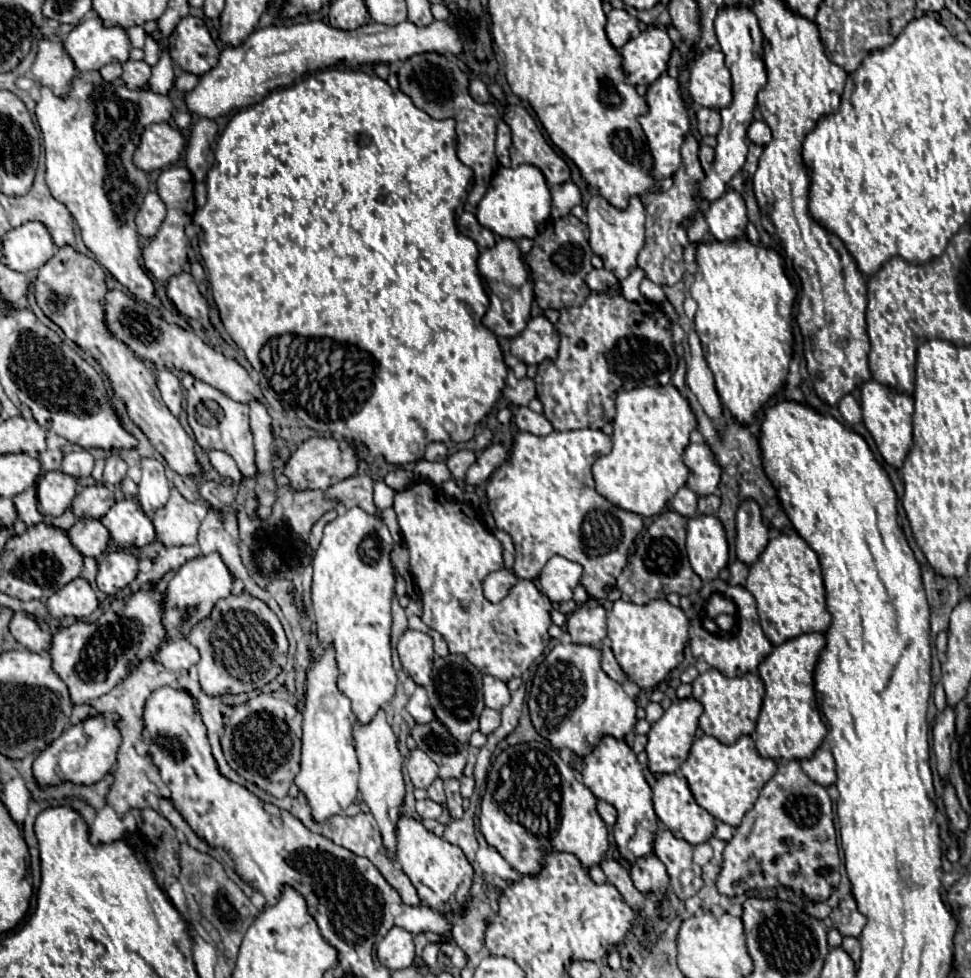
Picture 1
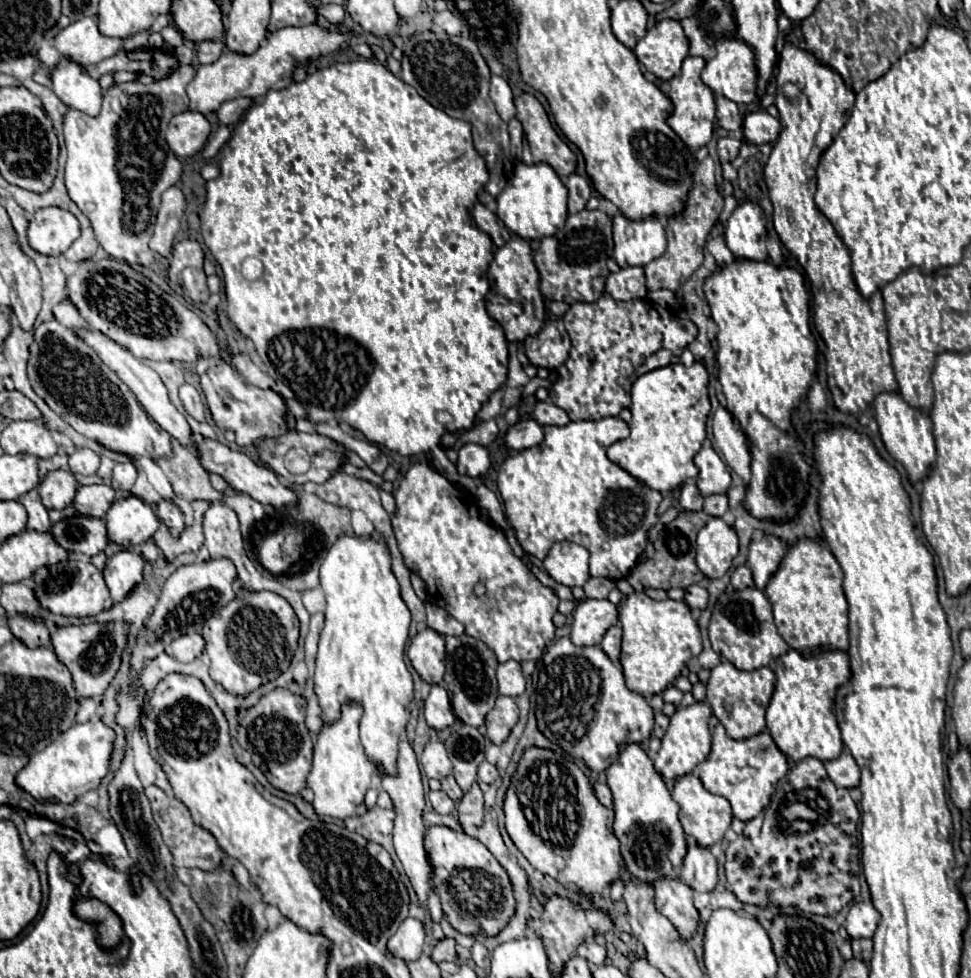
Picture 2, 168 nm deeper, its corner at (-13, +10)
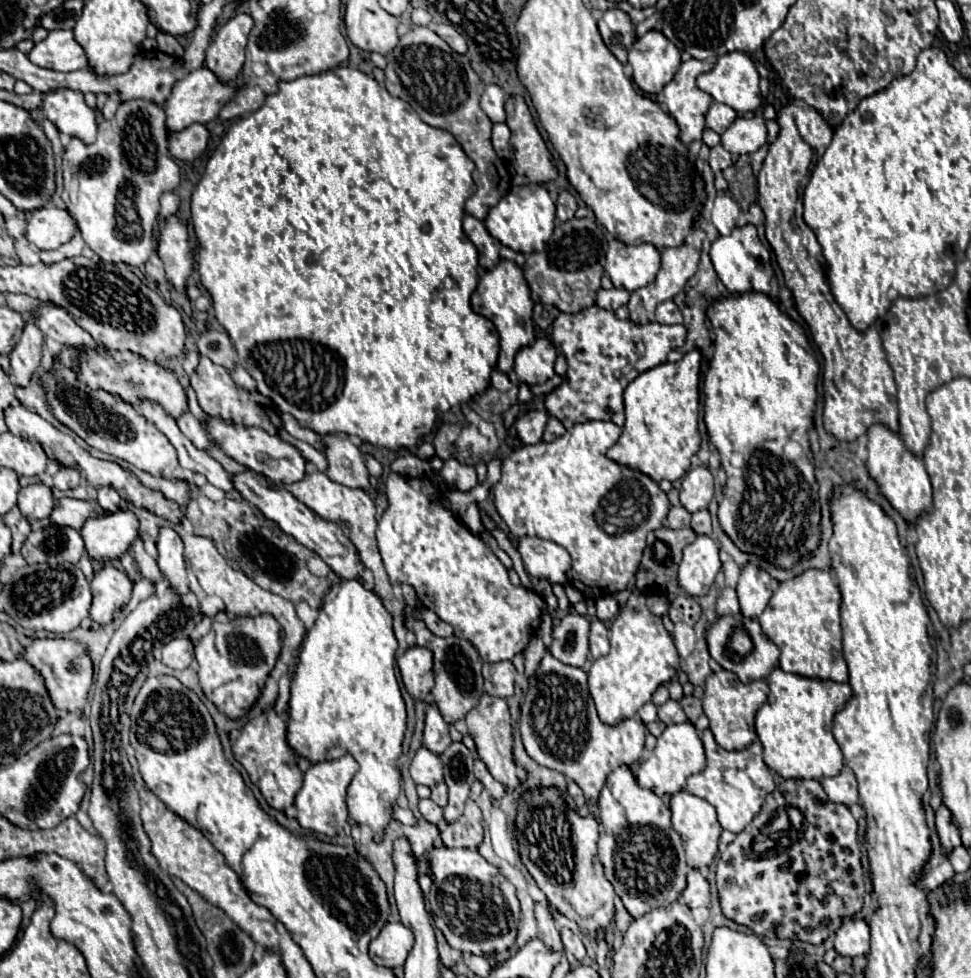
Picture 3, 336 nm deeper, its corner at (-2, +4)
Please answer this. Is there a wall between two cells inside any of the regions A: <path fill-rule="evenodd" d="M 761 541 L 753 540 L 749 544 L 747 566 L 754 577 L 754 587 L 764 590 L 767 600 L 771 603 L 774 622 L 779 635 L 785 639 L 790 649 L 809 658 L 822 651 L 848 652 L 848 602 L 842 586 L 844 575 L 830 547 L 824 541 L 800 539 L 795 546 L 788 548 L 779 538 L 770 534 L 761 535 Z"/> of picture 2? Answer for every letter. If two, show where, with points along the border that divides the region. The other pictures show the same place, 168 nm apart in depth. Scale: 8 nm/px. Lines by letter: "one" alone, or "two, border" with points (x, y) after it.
A: two, border (788, 548), (779, 561), (778, 567), (767, 581), (764, 590)

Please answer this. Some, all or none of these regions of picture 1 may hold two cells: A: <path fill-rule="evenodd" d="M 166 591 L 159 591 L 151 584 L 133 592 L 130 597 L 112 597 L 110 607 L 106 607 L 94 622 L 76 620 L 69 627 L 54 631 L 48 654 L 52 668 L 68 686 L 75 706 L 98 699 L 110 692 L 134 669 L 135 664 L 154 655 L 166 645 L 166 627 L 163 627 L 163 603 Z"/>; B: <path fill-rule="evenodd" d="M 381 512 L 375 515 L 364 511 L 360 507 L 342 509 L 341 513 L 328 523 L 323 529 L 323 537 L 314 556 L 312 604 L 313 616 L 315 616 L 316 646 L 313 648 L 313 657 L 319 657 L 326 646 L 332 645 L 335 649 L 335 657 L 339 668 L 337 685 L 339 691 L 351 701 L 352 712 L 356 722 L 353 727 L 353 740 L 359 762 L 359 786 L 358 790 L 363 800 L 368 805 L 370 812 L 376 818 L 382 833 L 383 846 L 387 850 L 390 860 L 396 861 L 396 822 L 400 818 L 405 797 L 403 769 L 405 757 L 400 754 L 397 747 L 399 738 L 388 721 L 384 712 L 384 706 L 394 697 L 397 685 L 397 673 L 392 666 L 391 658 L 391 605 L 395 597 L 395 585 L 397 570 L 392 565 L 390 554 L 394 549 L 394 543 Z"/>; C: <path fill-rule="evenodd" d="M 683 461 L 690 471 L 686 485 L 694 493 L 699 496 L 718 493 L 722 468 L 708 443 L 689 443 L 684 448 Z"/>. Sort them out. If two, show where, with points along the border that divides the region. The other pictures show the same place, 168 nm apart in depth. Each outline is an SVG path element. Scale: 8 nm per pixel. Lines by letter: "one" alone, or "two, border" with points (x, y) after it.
A: one
B: two, border (382, 708), (367, 722), (356, 723)
C: one

